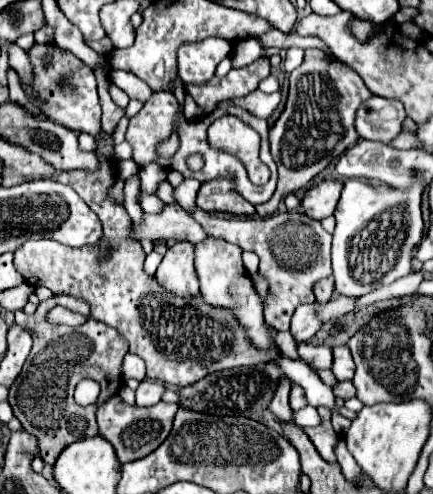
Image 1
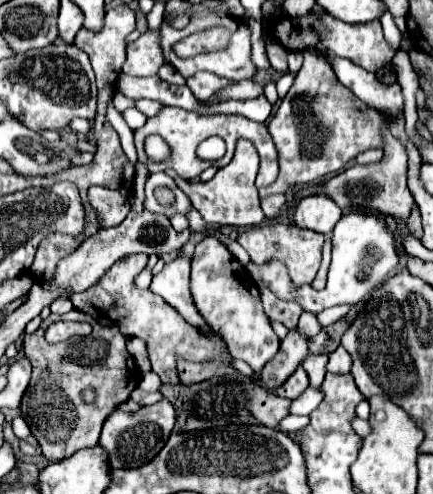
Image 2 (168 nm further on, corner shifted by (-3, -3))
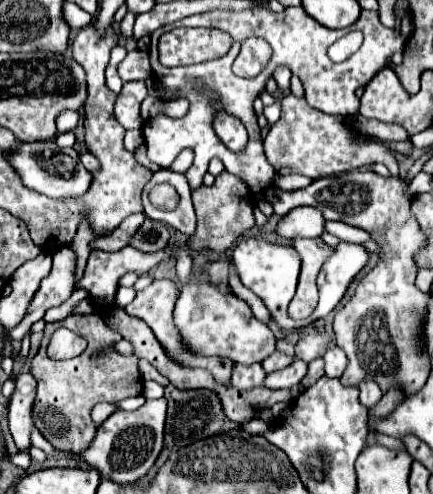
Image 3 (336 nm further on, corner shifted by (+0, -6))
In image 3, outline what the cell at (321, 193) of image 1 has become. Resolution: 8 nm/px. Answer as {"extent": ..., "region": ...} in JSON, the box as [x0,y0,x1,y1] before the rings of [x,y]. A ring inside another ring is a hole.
{"extent":[276,206,326,240],"region":[[[302,206],[302,208],[294,208],[290,210],[280,222],[276,232],[286,238],[286,240],[294,240],[294,238],[318,238],[322,236],[322,232],[326,230],[326,220],[324,214],[310,208],[310,206]]]}

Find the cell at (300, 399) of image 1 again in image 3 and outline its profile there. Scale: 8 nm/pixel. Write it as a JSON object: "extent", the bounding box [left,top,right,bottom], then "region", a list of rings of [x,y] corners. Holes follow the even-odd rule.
{"extent":[264,360,308,390],"region":[[[294,360],[294,364],[290,364],[286,370],[278,370],[278,372],[272,372],[264,378],[264,388],[270,388],[270,390],[290,390],[292,386],[300,384],[302,378],[306,376],[306,370],[308,370],[308,364],[302,362],[302,360]]]}

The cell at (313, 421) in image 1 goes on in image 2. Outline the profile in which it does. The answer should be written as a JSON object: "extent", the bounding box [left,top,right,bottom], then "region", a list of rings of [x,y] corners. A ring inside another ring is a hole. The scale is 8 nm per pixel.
{"extent":[277,415,309,433],"region":[[[287,415],[285,419],[279,421],[277,429],[283,431],[283,433],[289,433],[289,431],[299,431],[301,427],[305,427],[305,423],[309,423],[307,417],[297,417],[297,415]]]}

